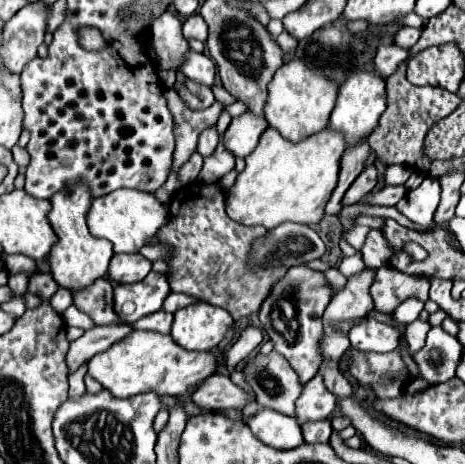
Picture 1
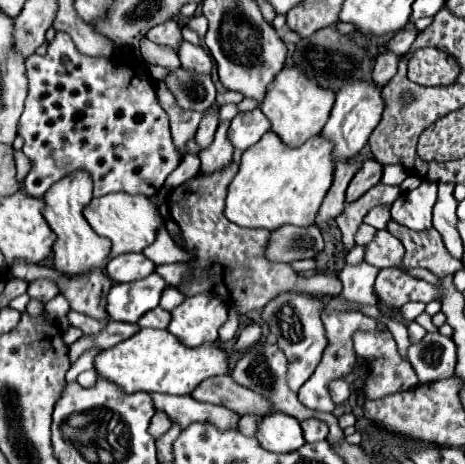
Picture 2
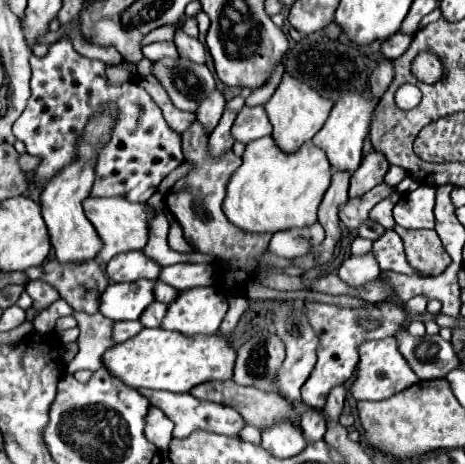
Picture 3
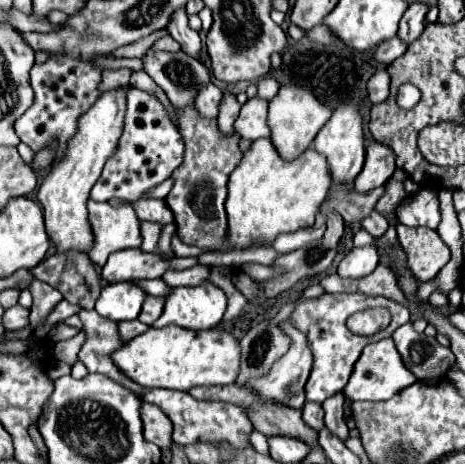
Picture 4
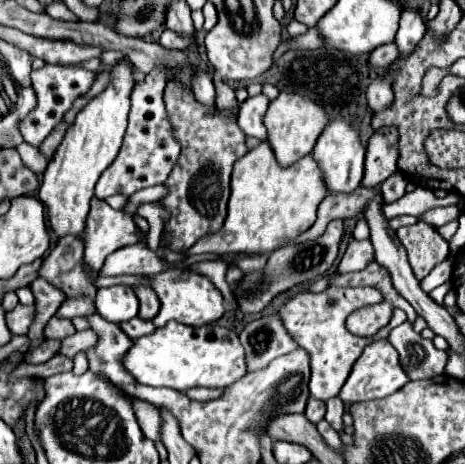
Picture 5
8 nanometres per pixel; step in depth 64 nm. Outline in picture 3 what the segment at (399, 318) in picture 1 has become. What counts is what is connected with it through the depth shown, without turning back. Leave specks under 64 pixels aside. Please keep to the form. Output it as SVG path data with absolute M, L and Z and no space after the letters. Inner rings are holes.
M414 296L412 300L408 300L408 302L404 304L404 310L406 310L408 314L412 314L412 316L420 316L420 314L426 312L426 302L428 302L428 300L424 300L424 296Z

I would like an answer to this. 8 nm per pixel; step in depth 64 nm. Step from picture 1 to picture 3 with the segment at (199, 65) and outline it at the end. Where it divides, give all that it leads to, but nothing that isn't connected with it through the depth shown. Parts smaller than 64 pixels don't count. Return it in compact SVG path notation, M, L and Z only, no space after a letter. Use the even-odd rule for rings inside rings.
M180 26L176 30L174 42L176 42L176 48L178 48L180 58L190 60L190 62L196 62L196 64L206 64L206 50L204 50L204 46L196 38L186 36Z

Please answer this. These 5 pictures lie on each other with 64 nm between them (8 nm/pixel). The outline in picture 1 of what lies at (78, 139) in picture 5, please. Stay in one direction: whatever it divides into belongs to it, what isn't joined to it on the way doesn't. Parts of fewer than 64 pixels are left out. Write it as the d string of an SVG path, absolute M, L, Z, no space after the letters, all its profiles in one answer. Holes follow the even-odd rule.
M80 184L80 188L74 188L72 192L62 192L60 196L54 196L50 202L52 202L52 212L48 214L48 218L58 236L58 244L54 244L50 250L52 276L62 288L68 288L72 292L84 290L98 278L104 278L108 274L108 264L114 254L112 244L108 244L108 240L94 238L86 228L92 196L88 188L84 188L84 184Z

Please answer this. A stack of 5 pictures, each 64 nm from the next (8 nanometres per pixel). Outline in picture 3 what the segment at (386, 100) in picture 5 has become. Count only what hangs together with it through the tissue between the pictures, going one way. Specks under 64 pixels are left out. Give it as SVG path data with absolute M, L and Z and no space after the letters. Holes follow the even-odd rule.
M384 58L384 60L376 66L376 70L372 72L372 76L370 76L372 96L380 98L380 96L384 94L384 90L388 88L388 84L392 82L392 78L394 78L394 60Z

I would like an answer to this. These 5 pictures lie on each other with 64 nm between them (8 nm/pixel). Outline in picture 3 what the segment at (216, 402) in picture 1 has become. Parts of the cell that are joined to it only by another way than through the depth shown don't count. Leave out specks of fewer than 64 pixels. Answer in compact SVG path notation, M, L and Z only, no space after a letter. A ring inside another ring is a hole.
M232 380L204 382L192 388L192 396L198 400L210 400L236 408L248 424L256 424L260 430L272 426L282 418L296 422L292 408L288 408L288 402L282 396L272 396L268 392L260 392L258 388L238 386Z

